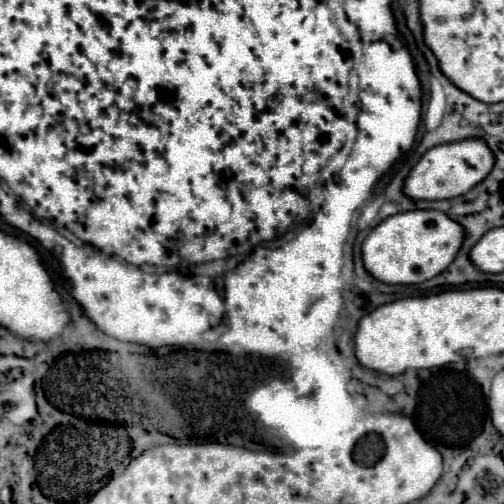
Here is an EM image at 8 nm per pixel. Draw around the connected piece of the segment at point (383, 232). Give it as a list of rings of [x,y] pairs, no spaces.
[[[415,209],[387,217],[363,243],[365,269],[383,283],[411,285],[433,279],[445,271],[459,253],[465,239],[465,227],[437,209]]]

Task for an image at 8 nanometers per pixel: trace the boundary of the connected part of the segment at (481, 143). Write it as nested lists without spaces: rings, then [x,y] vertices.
[[[463,139],[455,143],[445,143],[429,149],[421,161],[411,169],[409,177],[405,179],[405,193],[411,199],[453,199],[469,189],[473,189],[477,183],[481,183],[493,169],[495,155],[485,143],[485,139]]]

